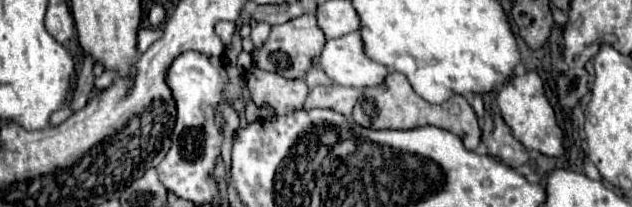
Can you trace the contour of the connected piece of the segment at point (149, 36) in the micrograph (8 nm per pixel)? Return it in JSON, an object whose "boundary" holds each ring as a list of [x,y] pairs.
{"boundary":[[[158,28],[158,30],[140,30],[138,32],[138,44],[136,44],[138,54],[142,54],[160,36],[162,36],[162,28]]]}

